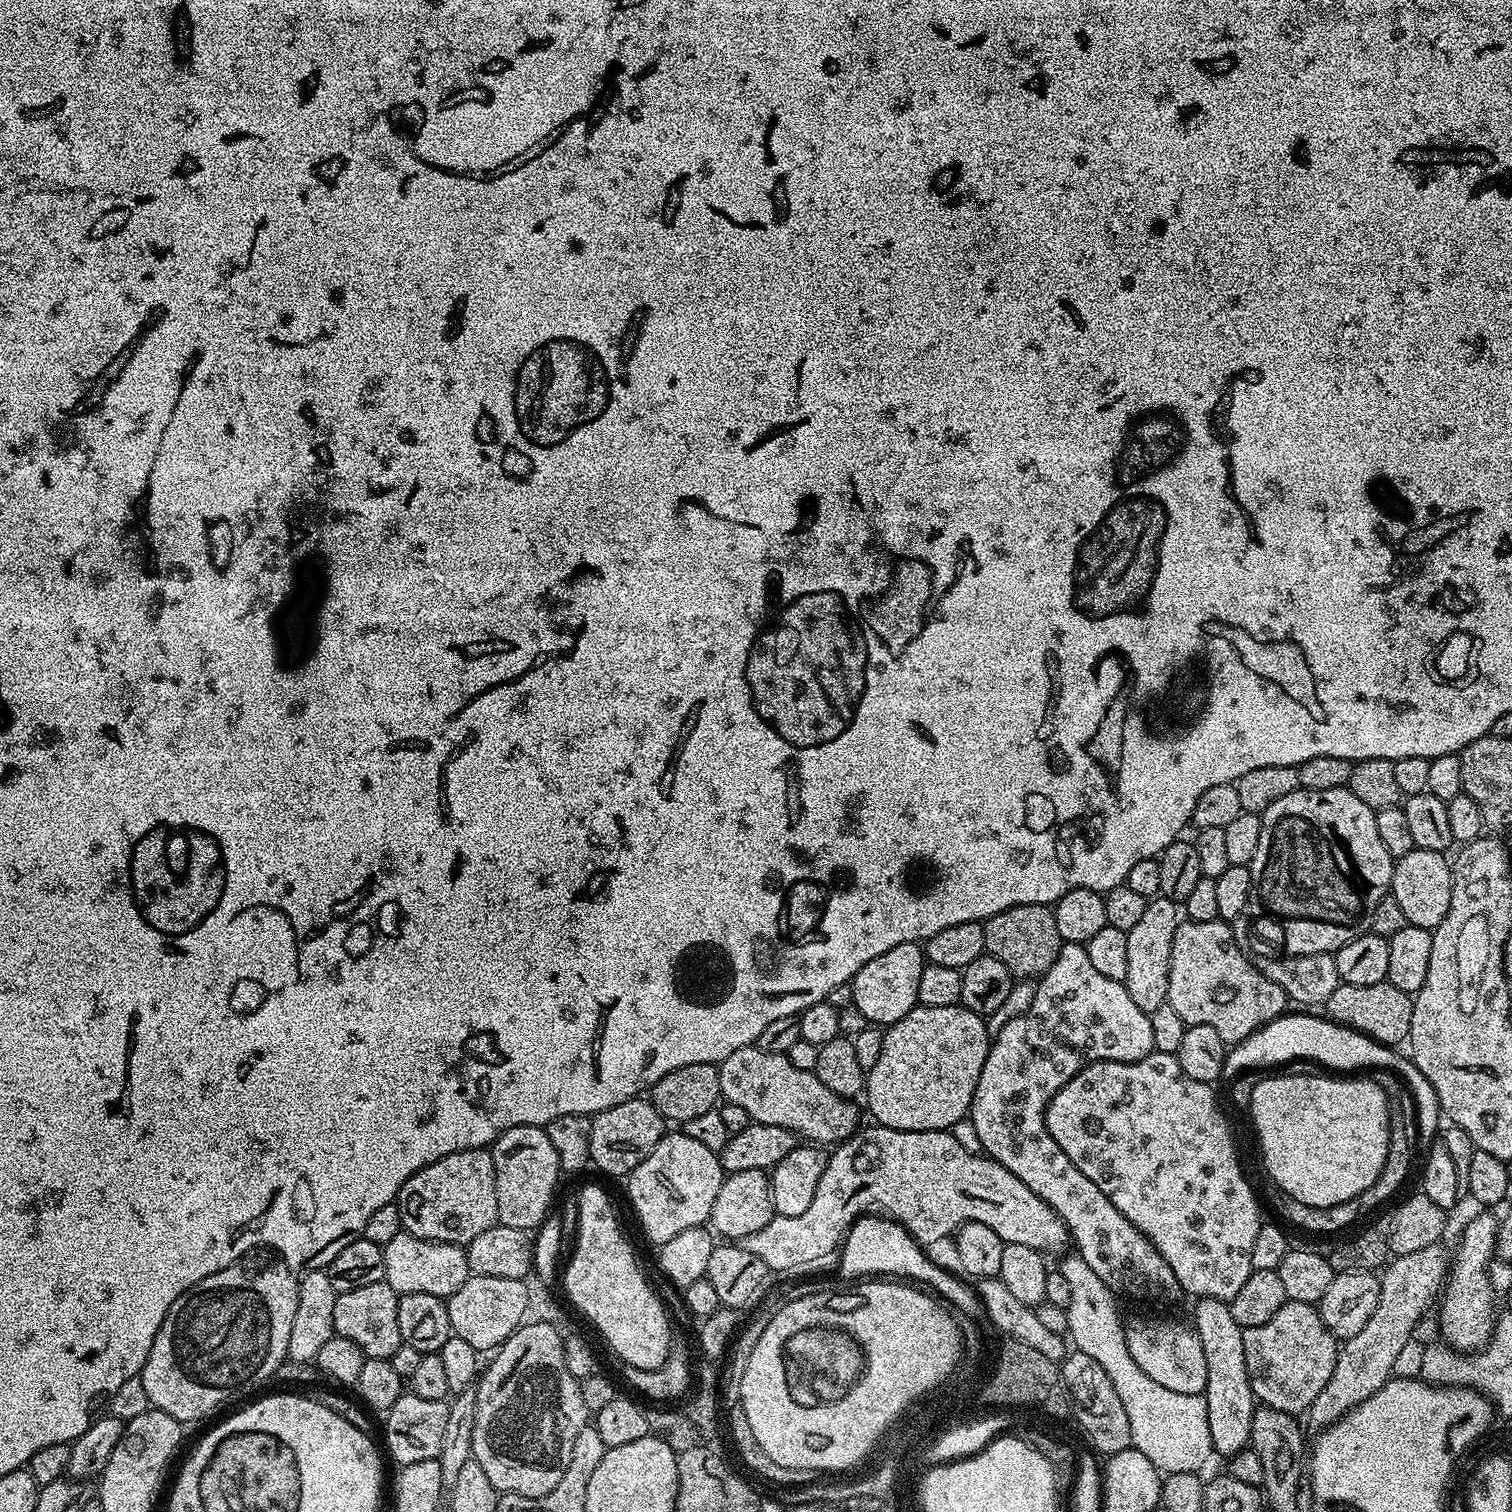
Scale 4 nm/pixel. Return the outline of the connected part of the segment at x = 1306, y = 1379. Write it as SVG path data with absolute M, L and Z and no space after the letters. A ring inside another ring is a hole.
M1289 1300L1282 1306L1282 1310L1278 1310L1278 1314L1274 1314L1274 1318L1270 1318L1270 1322L1262 1322L1262 1326L1244 1329L1242 1346L1246 1350L1246 1370L1253 1397L1265 1408L1293 1414L1307 1413L1314 1398L1322 1394L1322 1386L1330 1382L1330 1374L1334 1374L1338 1341L1330 1334L1330 1330L1326 1330L1320 1317L1320 1309L1315 1304Z

